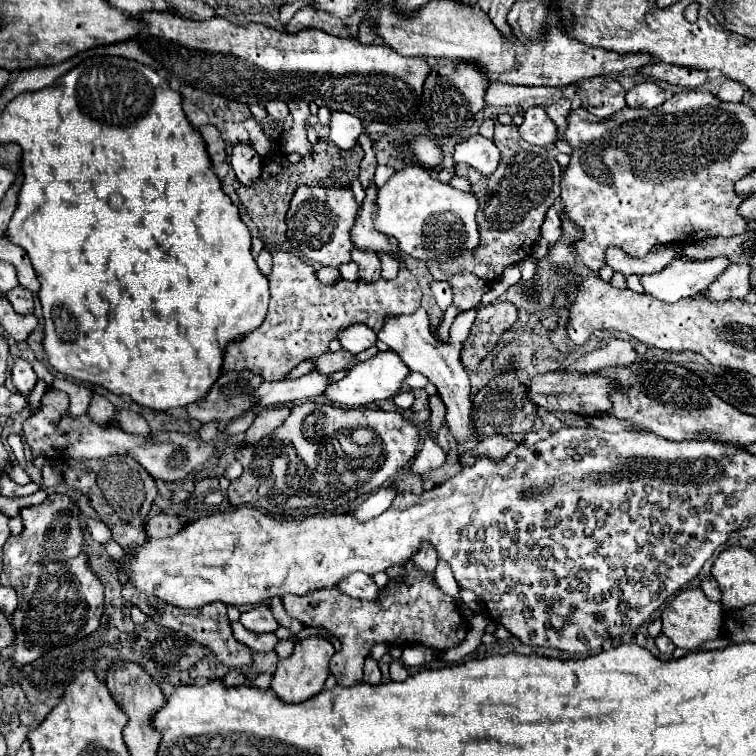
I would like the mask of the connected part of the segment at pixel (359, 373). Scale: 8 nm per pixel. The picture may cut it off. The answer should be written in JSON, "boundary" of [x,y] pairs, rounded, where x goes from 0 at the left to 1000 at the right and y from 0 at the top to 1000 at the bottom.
{"boundary":[[[517,463],[501,466],[499,471],[470,481],[456,500],[438,505],[438,511],[430,513],[427,526],[440,534],[448,532],[448,537],[454,537],[454,540],[478,540],[491,532],[501,532],[501,529],[522,524],[530,516],[530,508],[541,492],[544,489],[533,481],[533,476],[522,466],[517,466]]]}

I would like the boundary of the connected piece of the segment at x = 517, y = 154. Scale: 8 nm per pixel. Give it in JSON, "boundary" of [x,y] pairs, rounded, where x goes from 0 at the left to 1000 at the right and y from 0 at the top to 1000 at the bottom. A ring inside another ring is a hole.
{"boundary":[[[655,167],[655,193],[663,198],[663,217],[649,233],[634,233],[634,228],[615,217],[602,217],[602,230],[623,241],[623,254],[634,265],[636,275],[631,280],[636,323],[623,339],[610,339],[599,344],[599,354],[567,354],[575,370],[594,370],[602,360],[623,360],[639,370],[657,370],[665,357],[676,349],[692,347],[702,325],[713,315],[713,302],[721,291],[724,278],[739,259],[742,222],[734,204],[724,196],[697,190],[681,167]]]}

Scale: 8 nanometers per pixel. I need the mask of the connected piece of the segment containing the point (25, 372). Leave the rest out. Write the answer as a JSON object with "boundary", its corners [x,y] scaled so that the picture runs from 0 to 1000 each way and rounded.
{"boundary":[[[28,474],[20,476],[17,492],[15,492],[15,505],[17,505],[17,511],[22,513],[25,521],[38,524],[41,516],[44,516],[44,511],[46,511],[46,505],[49,505],[49,497],[46,497],[41,481],[33,479],[33,476],[28,476]]]}

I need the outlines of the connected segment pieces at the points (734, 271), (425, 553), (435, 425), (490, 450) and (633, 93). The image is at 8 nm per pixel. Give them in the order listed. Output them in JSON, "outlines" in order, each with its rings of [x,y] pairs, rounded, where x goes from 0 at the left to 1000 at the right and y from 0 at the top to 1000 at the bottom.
{"outlines":[[[[967,349],[959,360],[954,360],[933,384],[930,392],[943,399],[985,394],[993,386],[991,378],[991,354],[988,349]]],[[[560,720],[554,733],[546,738],[546,743],[557,751],[557,757],[573,759],[575,749],[578,749],[578,735],[575,735],[575,728],[570,725],[570,720]]],[[[570,524],[567,534],[570,534],[570,569],[573,569],[573,579],[575,579],[583,566],[583,558],[589,553],[589,534],[583,532],[581,524]]],[[[665,577],[639,579],[639,582],[631,587],[628,595],[610,595],[610,611],[612,611],[612,601],[618,601],[620,614],[623,614],[623,606],[631,606],[631,603],[665,606],[665,603],[671,603],[681,590],[684,590],[684,585],[679,585],[679,582],[673,582],[673,579],[665,579]]],[[[851,108],[827,124],[827,135],[832,143],[869,143],[880,135],[880,122],[864,108]]]]}

